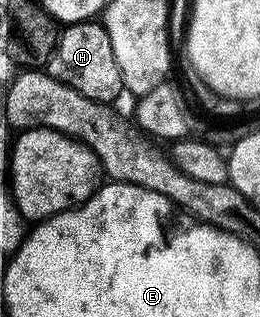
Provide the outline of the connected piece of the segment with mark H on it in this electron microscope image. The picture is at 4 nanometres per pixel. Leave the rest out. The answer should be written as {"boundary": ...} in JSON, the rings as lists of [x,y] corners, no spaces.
{"boundary":[[[94,19],[65,26],[48,62],[48,72],[57,81],[64,82],[93,101],[117,102],[118,92],[124,89],[122,72],[112,51],[112,34],[105,24]]]}

